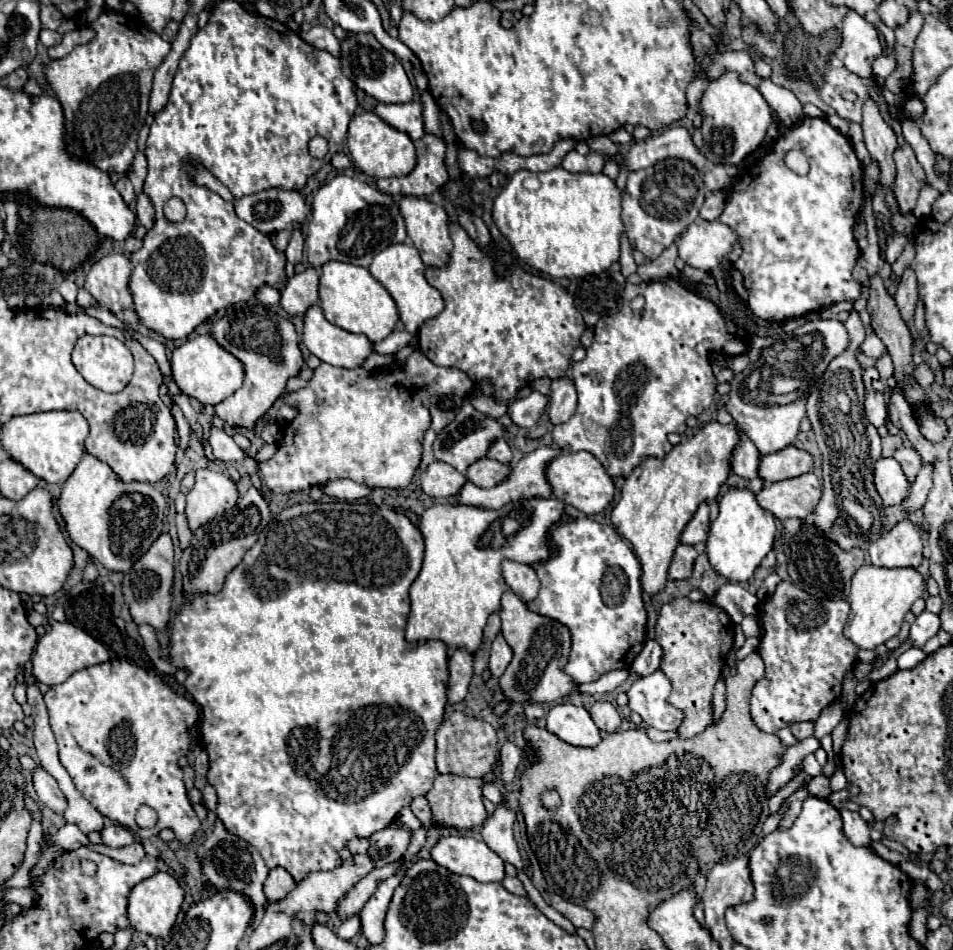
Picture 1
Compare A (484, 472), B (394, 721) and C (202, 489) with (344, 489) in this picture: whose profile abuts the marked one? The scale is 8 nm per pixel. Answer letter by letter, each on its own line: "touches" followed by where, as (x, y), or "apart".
A: apart
B: touches (348, 501)
C: apart

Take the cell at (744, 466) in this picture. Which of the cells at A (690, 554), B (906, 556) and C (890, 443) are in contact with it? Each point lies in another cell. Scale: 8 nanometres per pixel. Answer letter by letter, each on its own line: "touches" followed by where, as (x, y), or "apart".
A: apart
B: apart
C: apart

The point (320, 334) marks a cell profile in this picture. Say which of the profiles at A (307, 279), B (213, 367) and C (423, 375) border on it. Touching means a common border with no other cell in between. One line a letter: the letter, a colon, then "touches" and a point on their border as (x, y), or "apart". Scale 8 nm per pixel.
A: touches (309, 307)
B: apart
C: touches (339, 366)

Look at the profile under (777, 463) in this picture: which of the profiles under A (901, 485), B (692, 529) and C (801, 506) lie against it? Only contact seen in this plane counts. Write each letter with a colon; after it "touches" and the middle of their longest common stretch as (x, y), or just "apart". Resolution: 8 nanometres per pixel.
A: apart
B: apart
C: touches (787, 477)

